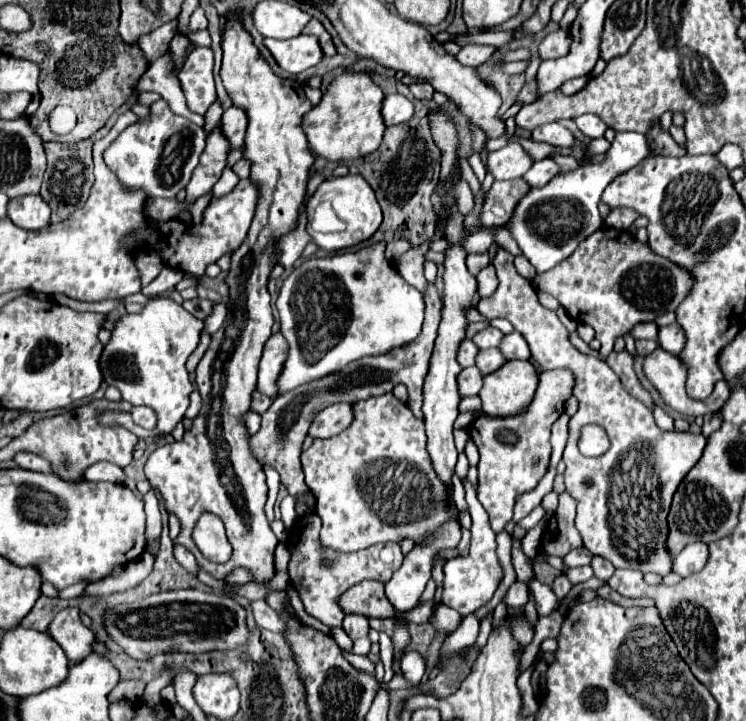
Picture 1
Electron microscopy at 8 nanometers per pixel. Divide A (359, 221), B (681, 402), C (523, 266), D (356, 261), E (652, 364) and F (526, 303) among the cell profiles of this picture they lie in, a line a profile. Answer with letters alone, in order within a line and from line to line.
A
B E
C
D
F

